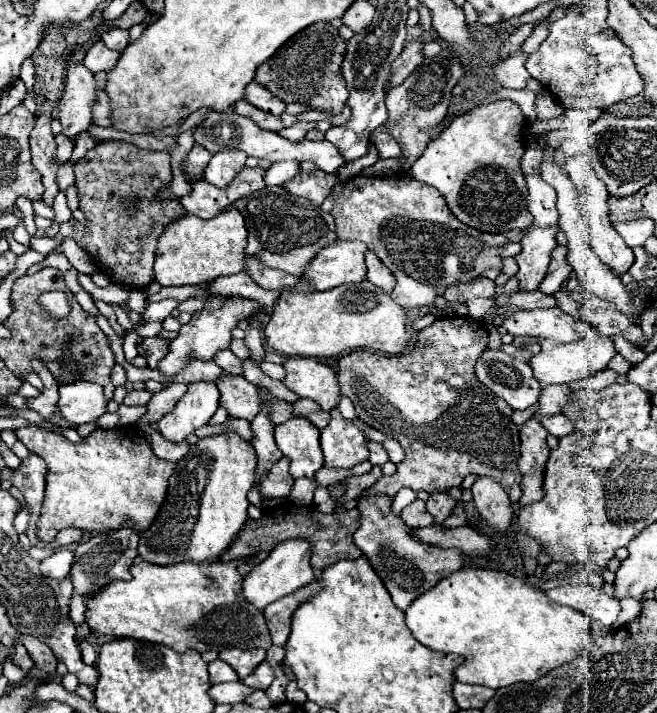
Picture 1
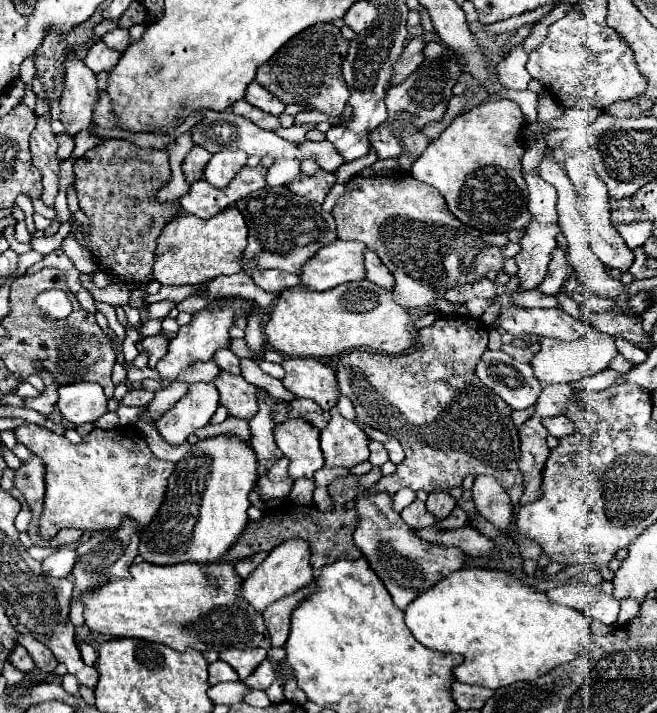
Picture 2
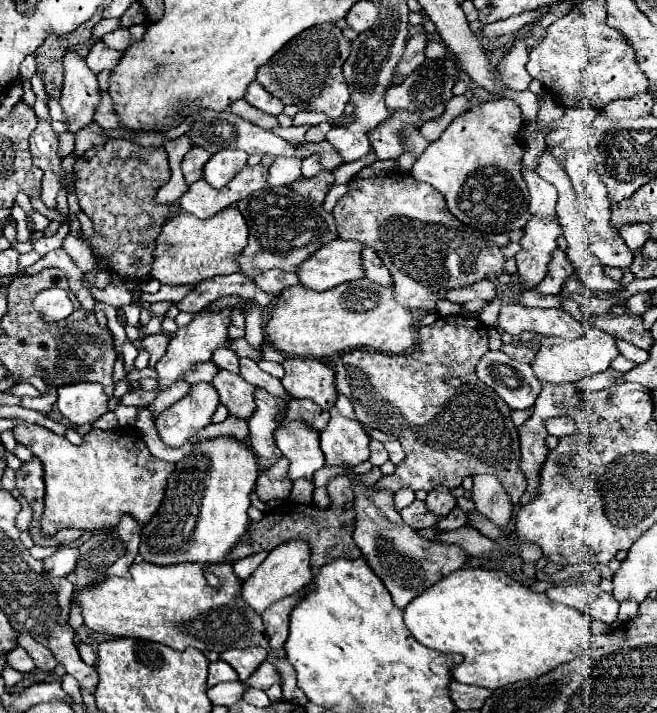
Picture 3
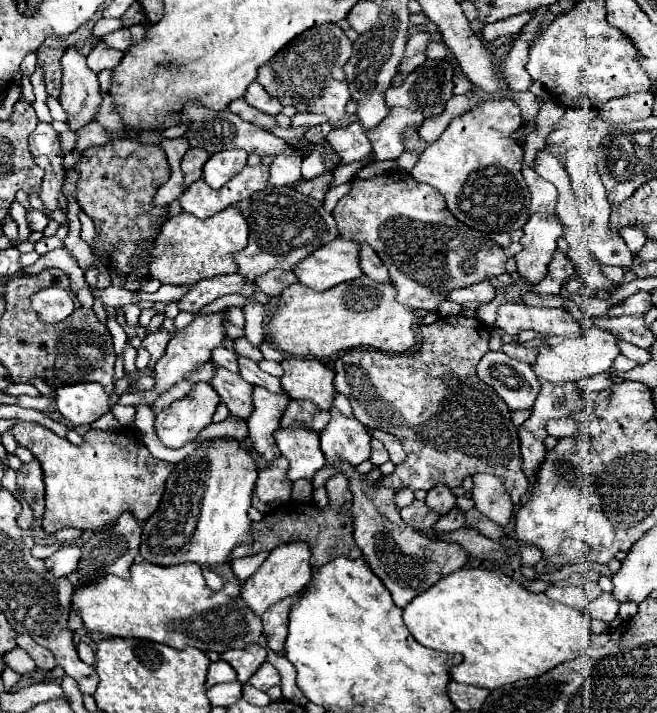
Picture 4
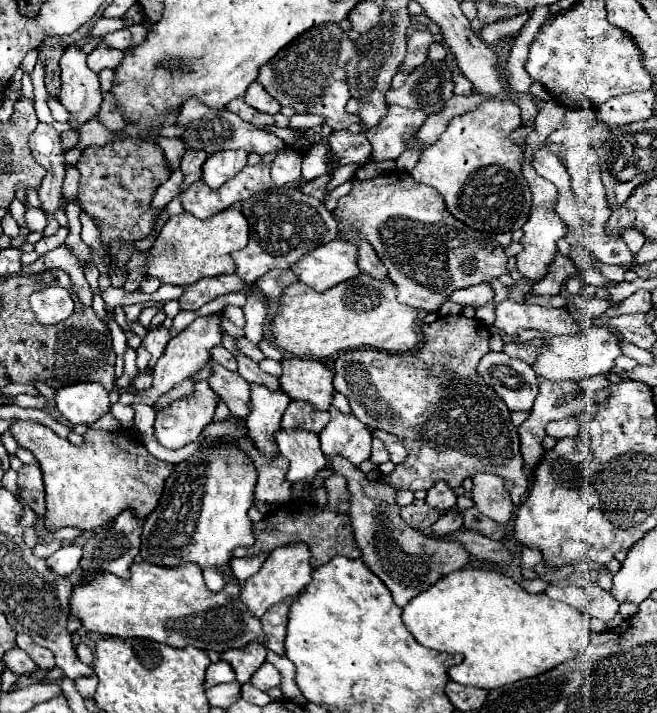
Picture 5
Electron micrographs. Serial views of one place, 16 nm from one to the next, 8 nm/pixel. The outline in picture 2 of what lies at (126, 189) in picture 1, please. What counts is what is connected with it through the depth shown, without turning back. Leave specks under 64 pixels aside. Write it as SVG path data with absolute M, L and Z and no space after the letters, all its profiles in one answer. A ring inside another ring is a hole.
M106 140L88 150L84 158L76 160L74 174L80 210L90 220L90 232L84 232L82 224L74 228L74 222L70 220L60 224L58 234L52 238L32 238L32 248L40 254L48 254L60 248L66 236L74 236L82 246L92 252L96 264L118 282L136 286L148 284L152 280L156 238L170 220L182 214L178 202L160 204L156 200L158 190L166 186L172 178L168 152L144 150L126 140Z

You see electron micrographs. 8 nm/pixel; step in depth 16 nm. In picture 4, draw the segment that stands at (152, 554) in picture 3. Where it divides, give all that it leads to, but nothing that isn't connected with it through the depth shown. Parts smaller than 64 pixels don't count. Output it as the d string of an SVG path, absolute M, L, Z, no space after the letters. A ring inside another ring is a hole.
M216 438L200 442L194 454L178 462L170 474L158 510L144 524L140 556L158 566L196 562L204 568L208 586L220 590L222 580L210 568L228 562L230 552L238 544L252 544L246 510L252 506L256 478L256 462L238 440Z

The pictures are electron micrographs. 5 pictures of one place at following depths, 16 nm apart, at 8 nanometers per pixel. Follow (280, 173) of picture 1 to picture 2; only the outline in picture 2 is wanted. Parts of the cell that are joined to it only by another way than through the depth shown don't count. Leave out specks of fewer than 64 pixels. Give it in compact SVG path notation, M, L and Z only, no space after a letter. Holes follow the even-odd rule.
M278 160L268 168L266 184L268 186L282 186L286 182L292 182L300 174L300 162L296 160Z

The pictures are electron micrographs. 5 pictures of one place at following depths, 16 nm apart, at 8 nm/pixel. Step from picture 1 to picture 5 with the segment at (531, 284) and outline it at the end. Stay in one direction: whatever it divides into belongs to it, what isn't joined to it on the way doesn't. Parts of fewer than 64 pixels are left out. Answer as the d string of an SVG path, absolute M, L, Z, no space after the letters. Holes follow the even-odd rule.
M538 208L530 214L530 220L524 224L524 236L520 240L520 244L524 246L520 254L516 254L516 262L518 262L518 270L522 272L522 276L526 276L526 280L530 282L538 282L546 276L548 272L548 264L554 260L556 254L556 242L560 238L566 236L566 224L560 220L560 216L554 210L544 210Z

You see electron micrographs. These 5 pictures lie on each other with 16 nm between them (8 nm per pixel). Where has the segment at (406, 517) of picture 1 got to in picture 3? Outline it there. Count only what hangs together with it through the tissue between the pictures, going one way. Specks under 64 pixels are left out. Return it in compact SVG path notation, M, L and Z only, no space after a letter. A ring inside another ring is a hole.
M414 500L410 506L406 506L402 512L400 512L402 520L414 528L414 530L422 530L422 528L430 528L430 526L436 526L436 516L426 508L426 504L422 500Z

